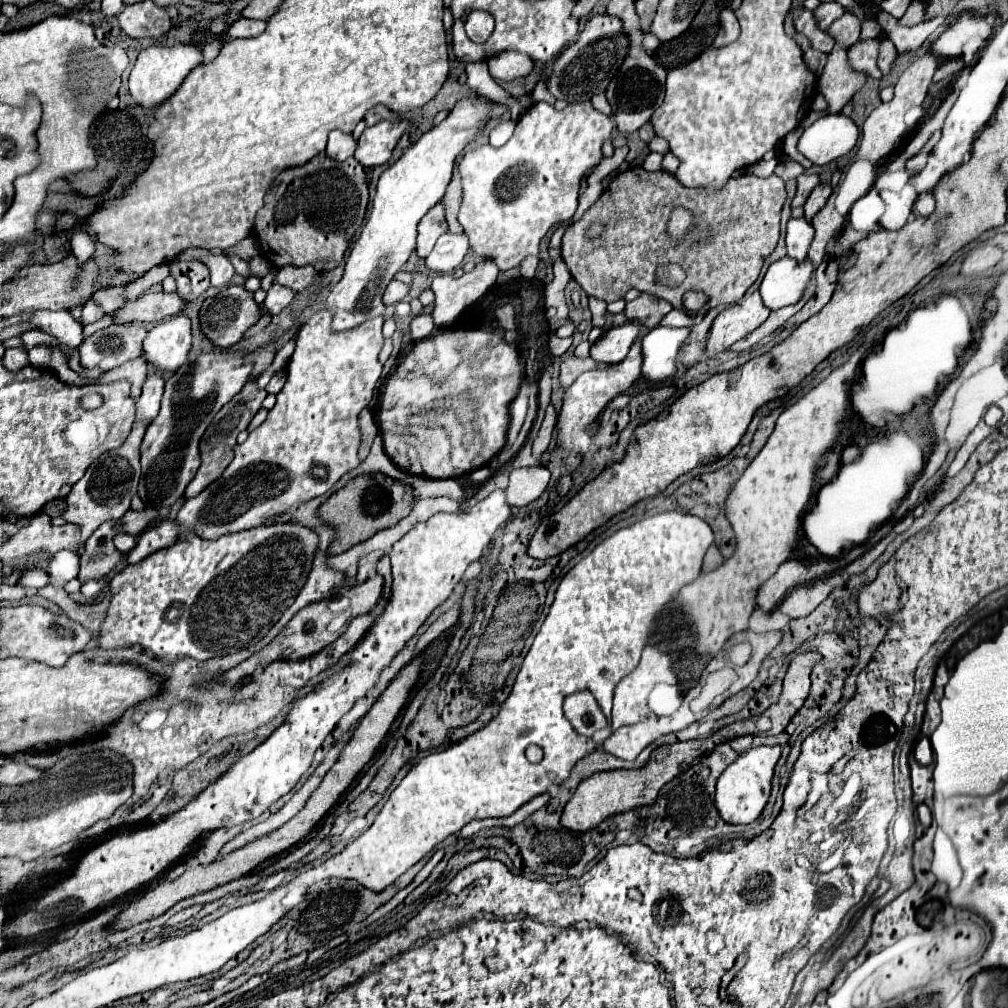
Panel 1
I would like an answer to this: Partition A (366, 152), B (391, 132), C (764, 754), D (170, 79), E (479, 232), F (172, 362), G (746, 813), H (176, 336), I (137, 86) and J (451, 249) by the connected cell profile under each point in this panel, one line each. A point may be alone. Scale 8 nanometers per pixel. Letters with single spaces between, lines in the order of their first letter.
A B
C G
D I
E
F H
J

